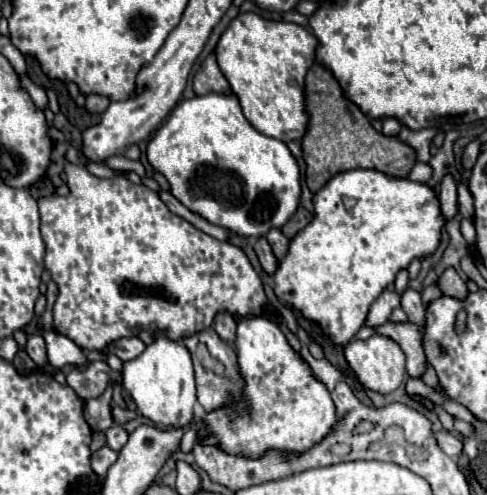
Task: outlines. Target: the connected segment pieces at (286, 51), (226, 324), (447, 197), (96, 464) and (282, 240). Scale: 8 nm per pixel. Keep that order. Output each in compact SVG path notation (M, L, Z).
M243 12L231 20L221 34L215 56L217 64L231 84L245 118L261 134L289 142L301 140L307 128L303 110L303 78L315 60L317 38L303 26L267 20L255 12Z
M219 314L215 318L215 332L219 334L221 340L233 344L235 342L235 330L237 330L237 322L233 316L229 314Z
M445 176L441 180L441 192L439 192L439 202L441 202L441 212L445 220L453 220L457 214L457 184L453 176Z
M103 446L103 448L99 448L97 452L93 452L91 454L91 470L99 476L99 478L103 478L103 474L107 472L107 468L115 462L115 458L117 458L119 454L115 452L115 450L111 450L109 446Z
M271 228L271 230L267 232L267 240L269 240L269 244L271 244L271 248L273 248L273 252L275 252L277 258L281 258L281 256L287 252L289 238L287 238L279 228Z

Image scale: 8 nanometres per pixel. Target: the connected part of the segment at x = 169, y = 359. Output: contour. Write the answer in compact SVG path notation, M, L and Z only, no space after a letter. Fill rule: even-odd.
M155 334L155 342L149 344L139 358L125 362L123 386L139 406L139 412L155 424L165 428L183 428L193 420L197 394L191 356L183 344L173 342L163 334Z

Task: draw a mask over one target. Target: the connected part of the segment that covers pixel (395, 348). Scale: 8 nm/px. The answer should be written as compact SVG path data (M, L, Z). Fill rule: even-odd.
M371 336L367 340L351 340L345 346L345 358L347 358L349 366L353 368L361 386L367 390L373 390L379 394L389 394L395 388L399 388L399 384L405 378L405 354L399 348L399 344L395 344L391 338Z

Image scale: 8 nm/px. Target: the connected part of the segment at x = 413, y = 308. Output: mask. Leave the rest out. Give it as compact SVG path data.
M413 288L403 290L401 294L401 310L407 314L407 318L419 326L419 330L423 330L423 314L425 314L425 306L421 302L419 292L415 292Z

